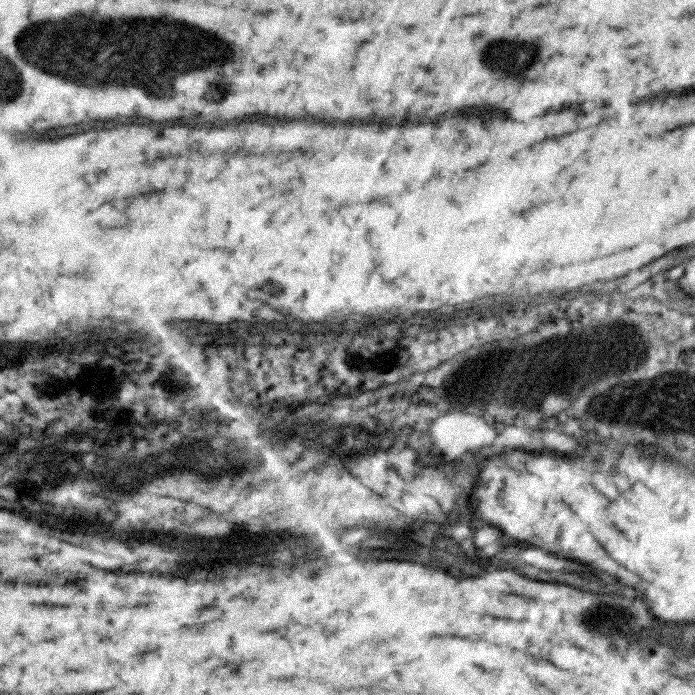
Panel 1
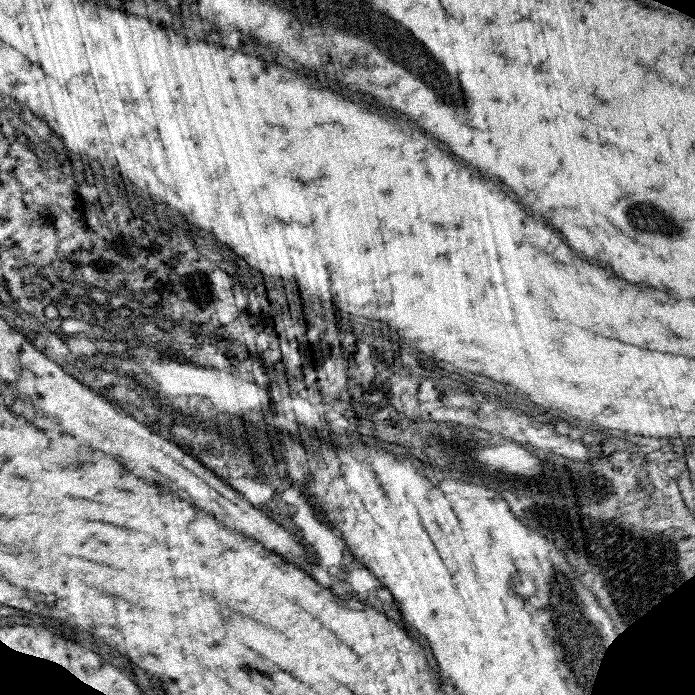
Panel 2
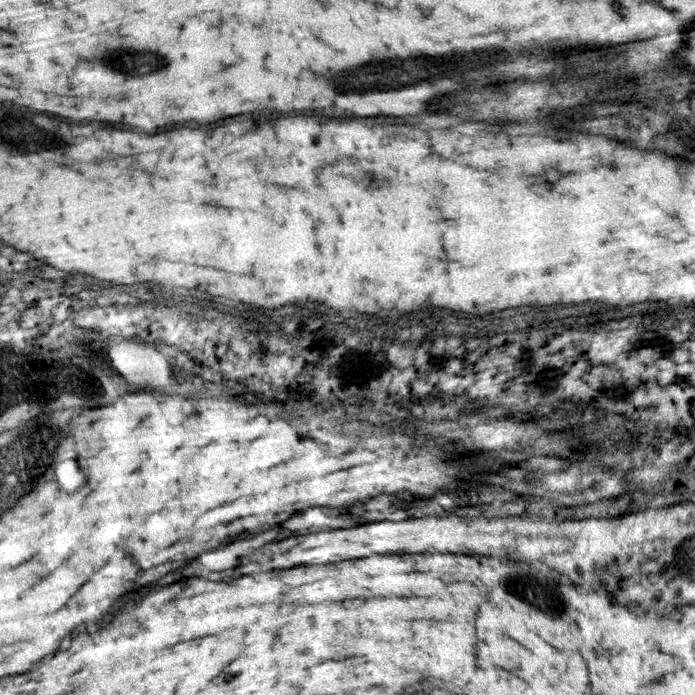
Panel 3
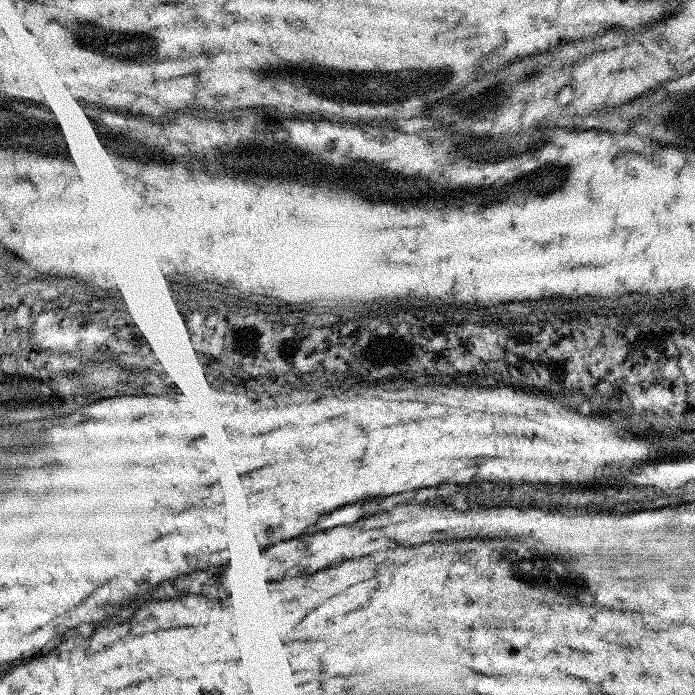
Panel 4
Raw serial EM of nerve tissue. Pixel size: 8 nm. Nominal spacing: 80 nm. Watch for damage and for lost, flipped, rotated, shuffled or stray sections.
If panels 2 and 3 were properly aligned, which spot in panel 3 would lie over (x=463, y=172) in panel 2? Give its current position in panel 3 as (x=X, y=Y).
(x=336, y=129)

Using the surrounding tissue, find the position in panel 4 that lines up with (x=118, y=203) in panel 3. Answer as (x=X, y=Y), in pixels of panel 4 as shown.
(x=132, y=191)

